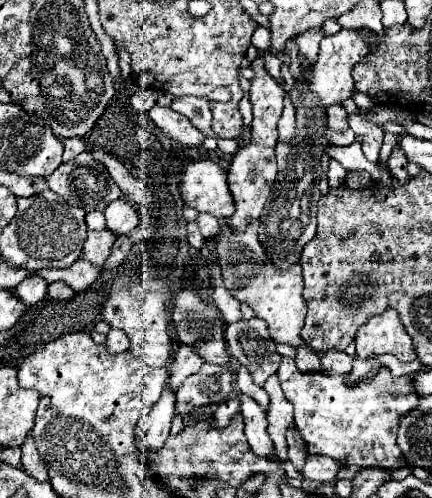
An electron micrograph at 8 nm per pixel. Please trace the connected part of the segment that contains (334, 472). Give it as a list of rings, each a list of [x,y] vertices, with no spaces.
[[[308,455],[302,474],[316,482],[334,482],[338,476],[340,464],[330,456]]]

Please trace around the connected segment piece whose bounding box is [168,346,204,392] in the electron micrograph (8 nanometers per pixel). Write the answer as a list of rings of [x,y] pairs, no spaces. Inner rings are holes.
[[[180,346],[176,350],[172,366],[170,366],[168,386],[172,386],[172,392],[176,392],[180,388],[180,382],[184,382],[184,378],[188,378],[188,374],[196,374],[196,370],[200,370],[202,364],[204,364],[204,358],[196,350],[196,346]]]

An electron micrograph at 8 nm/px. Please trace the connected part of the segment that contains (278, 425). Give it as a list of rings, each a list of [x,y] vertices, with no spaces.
[[[270,376],[264,382],[264,390],[270,396],[270,406],[266,410],[268,420],[268,432],[272,434],[272,440],[276,442],[276,450],[280,450],[278,458],[286,460],[288,444],[286,444],[286,430],[292,426],[292,404],[284,398],[284,392],[280,388],[280,382],[276,376]]]

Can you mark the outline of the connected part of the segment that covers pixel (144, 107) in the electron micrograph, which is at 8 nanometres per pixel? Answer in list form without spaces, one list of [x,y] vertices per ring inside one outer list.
[[[140,88],[140,90],[131,96],[132,106],[138,112],[149,112],[156,104],[159,92],[156,90],[148,90],[148,88]]]

